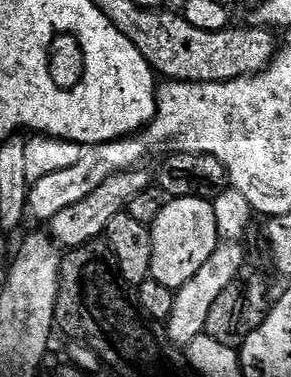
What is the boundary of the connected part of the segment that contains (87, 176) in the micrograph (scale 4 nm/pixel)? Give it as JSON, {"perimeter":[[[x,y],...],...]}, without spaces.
{"perimeter":[[[126,137],[124,139],[116,139],[114,143],[101,143],[98,147],[86,147],[82,150],[79,161],[75,165],[71,165],[67,169],[59,169],[59,173],[47,173],[47,177],[39,177],[39,181],[31,184],[27,191],[27,211],[34,215],[37,219],[48,221],[56,217],[63,209],[67,209],[71,205],[75,205],[87,197],[87,193],[91,193],[91,189],[97,189],[99,185],[107,179],[109,175],[114,175],[116,171],[128,171],[136,168],[137,163],[145,155],[145,143],[141,137]]]}

